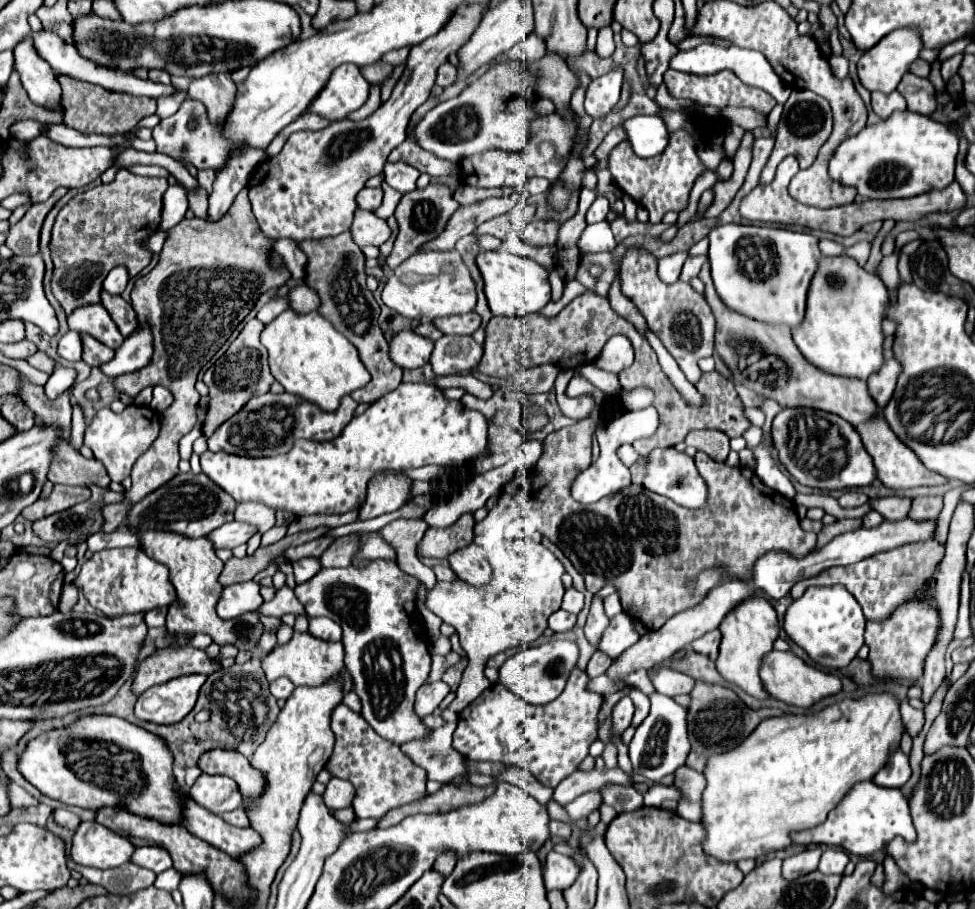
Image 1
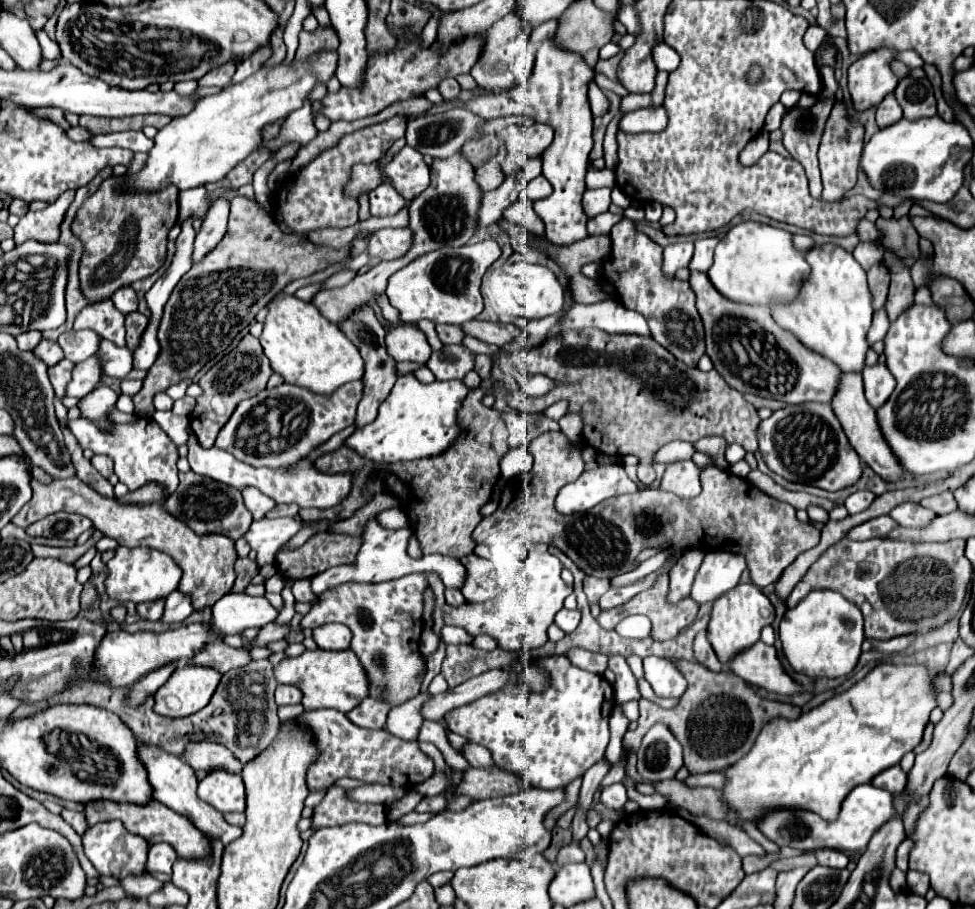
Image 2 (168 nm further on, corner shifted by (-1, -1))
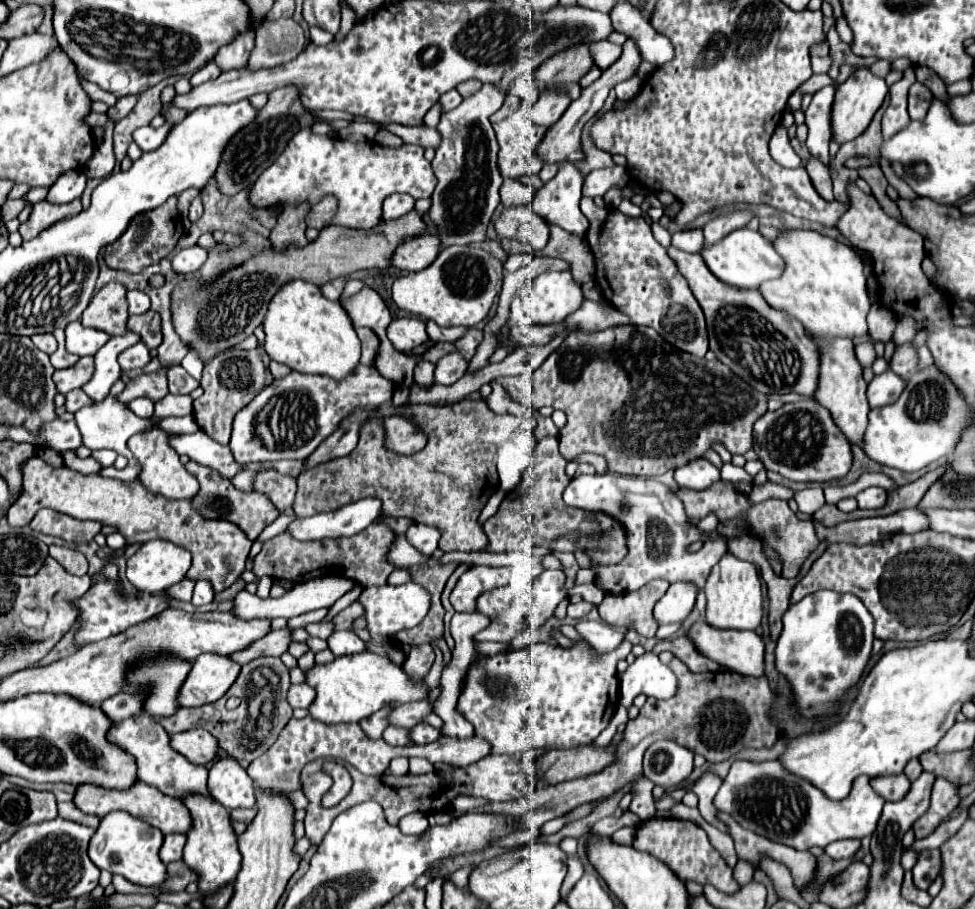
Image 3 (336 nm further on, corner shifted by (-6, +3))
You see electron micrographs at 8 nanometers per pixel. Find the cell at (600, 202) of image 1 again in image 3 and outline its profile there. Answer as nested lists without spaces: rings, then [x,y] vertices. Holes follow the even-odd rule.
[[[616,165],[612,169],[596,169],[596,171],[590,171],[584,177],[582,195],[586,195],[586,197],[598,197],[598,195],[604,195],[614,185],[624,187],[628,181],[630,181],[630,175],[628,175],[626,167]]]

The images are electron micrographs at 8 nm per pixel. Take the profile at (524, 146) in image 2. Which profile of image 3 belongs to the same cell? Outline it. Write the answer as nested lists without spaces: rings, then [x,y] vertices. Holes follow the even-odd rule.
[[[544,91],[538,99],[538,103],[532,107],[530,115],[532,121],[538,125],[554,125],[564,113],[564,109],[570,105],[570,97],[566,93],[556,93],[556,91]]]

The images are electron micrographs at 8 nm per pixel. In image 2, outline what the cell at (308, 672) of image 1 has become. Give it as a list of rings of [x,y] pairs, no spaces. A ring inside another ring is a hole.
[[[305,649],[305,653],[299,657],[285,657],[279,665],[275,665],[273,673],[275,673],[277,683],[289,683],[303,691],[305,711],[331,707],[331,709],[349,713],[369,693],[365,671],[363,671],[357,655],[351,649],[345,649],[345,651]]]

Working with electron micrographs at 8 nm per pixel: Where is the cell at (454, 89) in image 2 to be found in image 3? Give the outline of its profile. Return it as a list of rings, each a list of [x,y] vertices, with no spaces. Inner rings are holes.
[[[452,89],[450,93],[444,93],[444,95],[440,97],[440,105],[442,105],[442,113],[448,113],[448,111],[456,109],[456,107],[458,107],[460,103],[462,103],[462,97],[460,97],[460,93],[458,93],[456,89]]]

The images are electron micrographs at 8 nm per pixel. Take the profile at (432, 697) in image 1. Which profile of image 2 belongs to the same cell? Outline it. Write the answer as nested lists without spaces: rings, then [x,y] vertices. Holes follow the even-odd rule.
[[[419,693],[417,697],[405,701],[405,705],[399,705],[397,709],[391,709],[387,715],[387,731],[401,739],[417,739],[419,727],[423,723],[421,709],[429,701],[431,693]]]

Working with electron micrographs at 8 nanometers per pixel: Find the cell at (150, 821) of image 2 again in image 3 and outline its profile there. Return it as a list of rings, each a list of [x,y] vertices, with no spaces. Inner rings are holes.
[[[136,781],[132,787],[124,789],[124,791],[116,791],[116,789],[104,789],[104,787],[98,787],[98,785],[78,785],[76,787],[76,795],[74,795],[74,805],[84,811],[84,813],[92,813],[92,815],[98,815],[98,817],[104,817],[106,813],[110,811],[128,811],[130,815],[158,827],[164,835],[168,833],[188,833],[190,825],[192,825],[192,819],[190,819],[190,813],[186,809],[186,805],[182,805],[180,799],[174,799],[174,797],[168,797],[164,795],[162,791],[142,783],[142,781]]]

